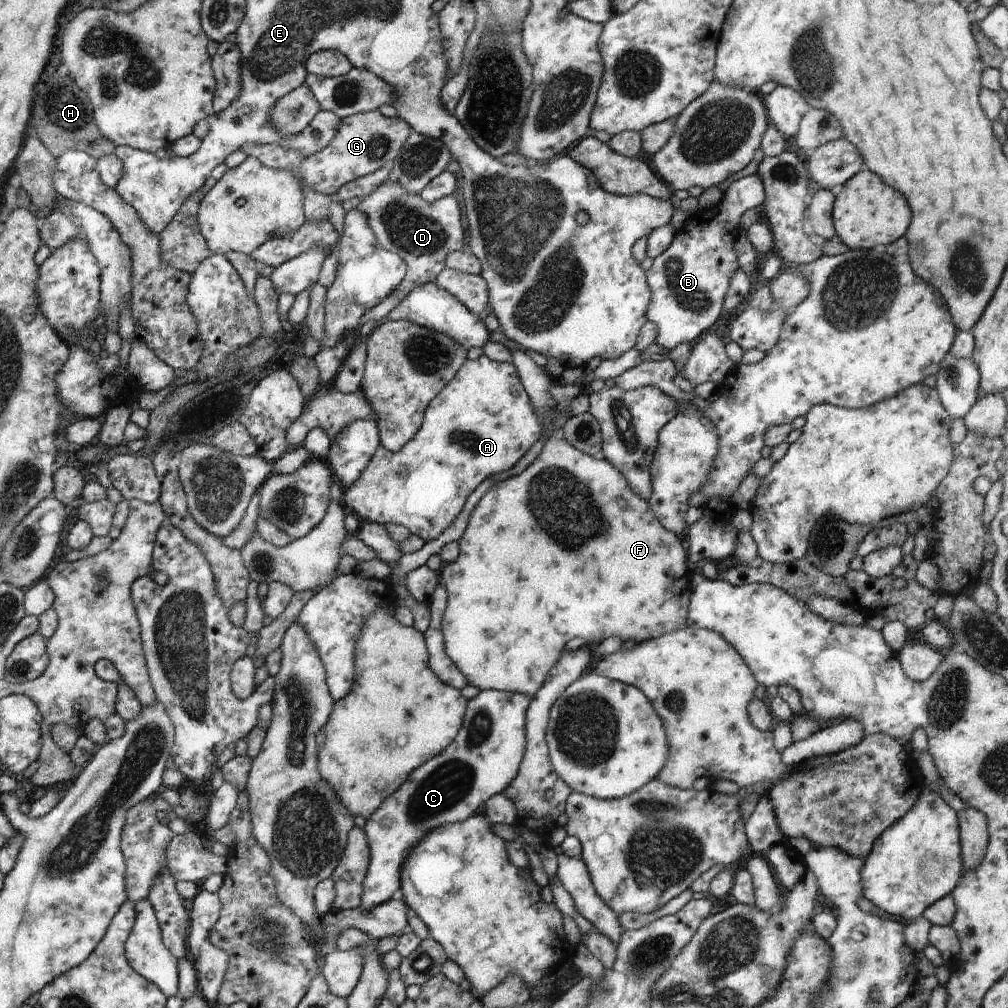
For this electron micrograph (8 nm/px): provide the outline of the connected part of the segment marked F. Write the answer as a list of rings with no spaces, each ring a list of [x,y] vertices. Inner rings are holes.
[[[547,429],[545,431],[545,436],[543,440],[542,450],[537,454],[536,460],[524,470],[519,475],[510,476],[507,479],[501,480],[488,489],[488,492],[480,499],[480,502],[474,508],[473,513],[470,515],[470,520],[467,526],[467,529],[464,531],[463,537],[457,542],[459,544],[459,557],[451,563],[442,565],[441,569],[438,571],[440,576],[440,584],[447,590],[447,603],[445,606],[445,611],[441,620],[441,629],[443,632],[443,642],[444,649],[447,652],[447,655],[451,658],[451,661],[458,667],[458,670],[466,677],[467,684],[476,687],[483,691],[484,689],[496,689],[499,691],[510,691],[513,693],[527,694],[531,695],[531,698],[534,698],[535,692],[544,684],[546,677],[548,676],[548,671],[556,664],[560,653],[564,650],[565,644],[572,639],[582,639],[584,644],[596,645],[601,643],[606,638],[610,636],[620,636],[623,642],[625,640],[636,640],[637,644],[640,644],[642,641],[648,641],[652,639],[654,634],[671,633],[674,631],[684,630],[685,628],[690,627],[688,622],[688,611],[689,611],[689,600],[690,593],[689,590],[689,577],[692,571],[687,555],[688,553],[684,550],[683,543],[678,538],[678,535],[675,535],[673,532],[670,532],[667,528],[662,526],[662,523],[659,521],[659,518],[654,514],[654,511],[651,509],[648,501],[645,501],[643,498],[640,498],[628,484],[628,481],[613,464],[610,464],[606,459],[597,458],[597,456],[591,457],[590,455],[584,454],[582,451],[579,451],[577,448],[574,448],[571,444],[568,444],[568,441],[563,437],[562,431],[556,430],[550,431]],[[554,522],[564,522],[562,526],[562,532],[558,534],[560,526],[556,526]]]

